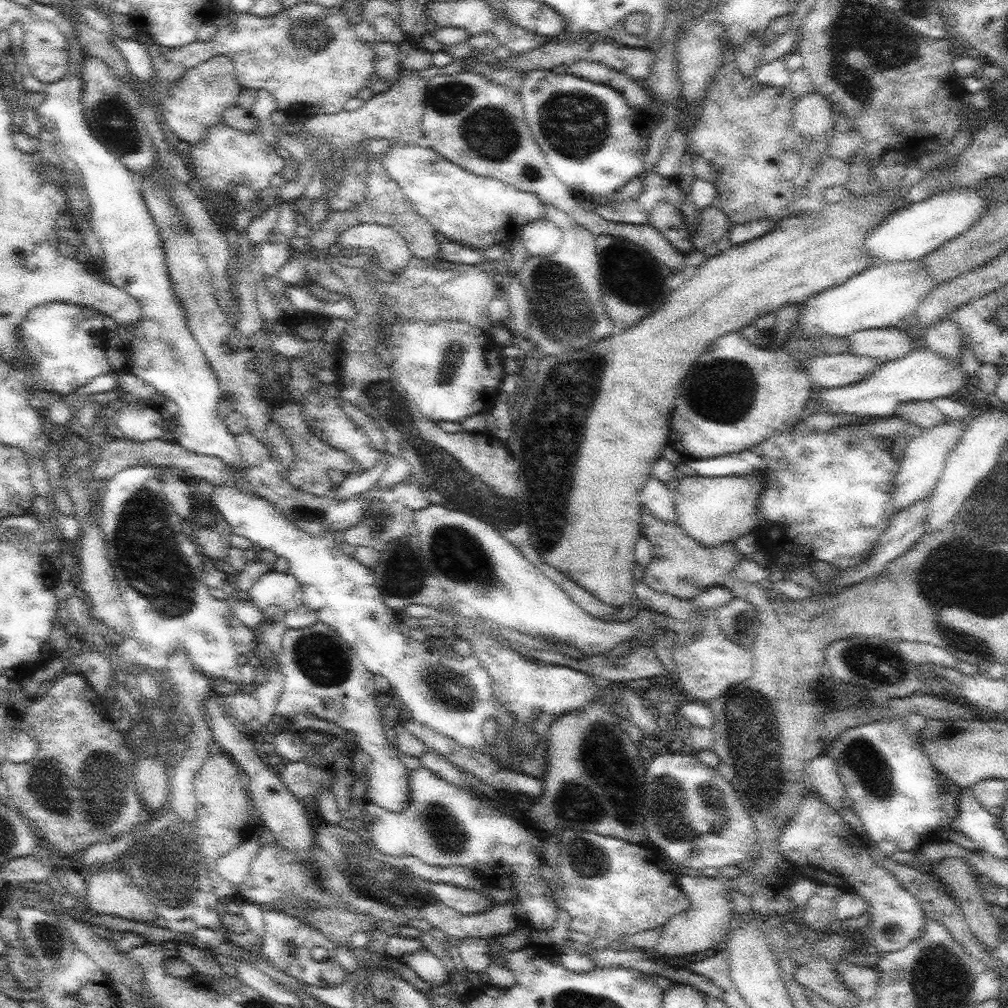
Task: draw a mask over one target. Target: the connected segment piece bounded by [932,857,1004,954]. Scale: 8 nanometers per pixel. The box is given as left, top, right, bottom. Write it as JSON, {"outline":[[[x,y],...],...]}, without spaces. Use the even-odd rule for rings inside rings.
{"outline":[[[947,857],[936,861],[933,863],[932,871],[940,879],[940,882],[948,887],[948,892],[960,903],[972,932],[983,942],[985,949],[993,954],[1004,935],[997,918],[990,913],[988,904],[982,896],[981,889],[985,885],[984,880],[971,868],[966,859],[961,857]]]}

